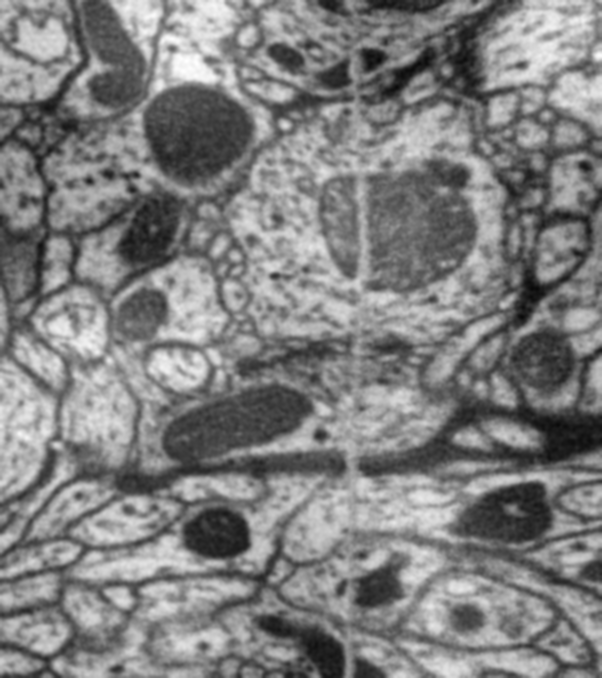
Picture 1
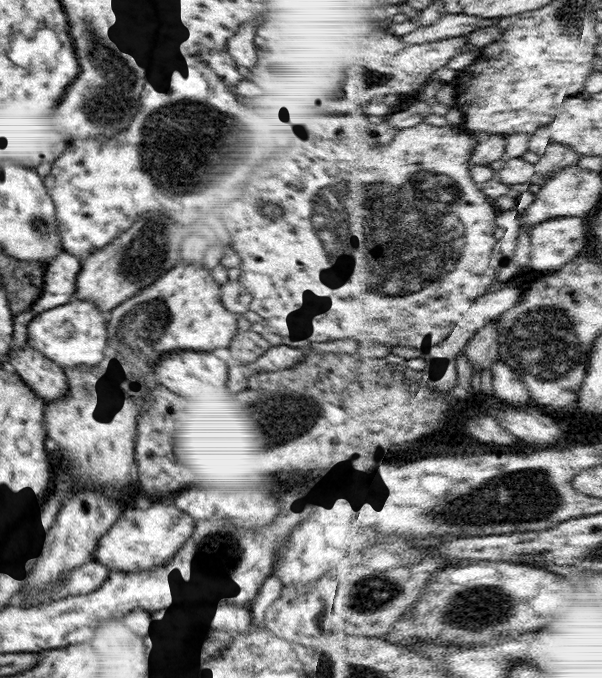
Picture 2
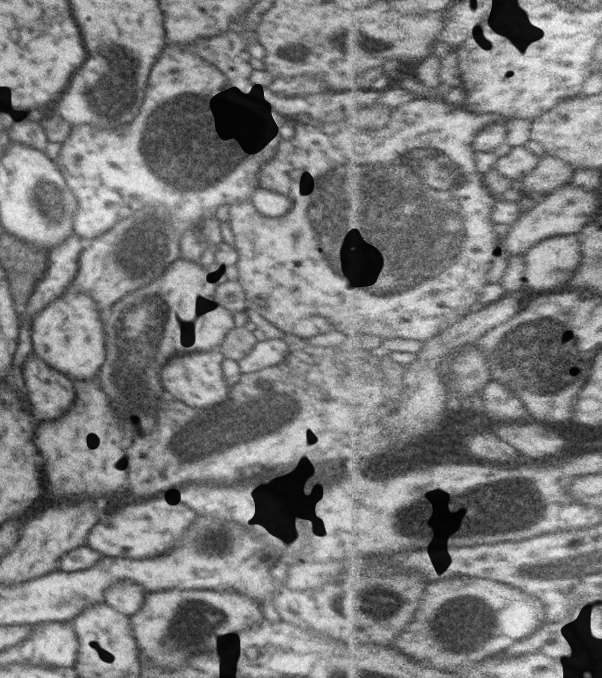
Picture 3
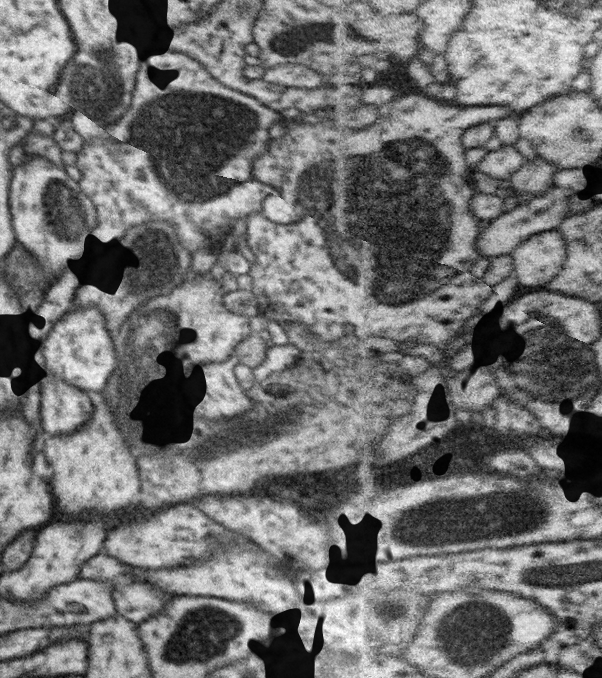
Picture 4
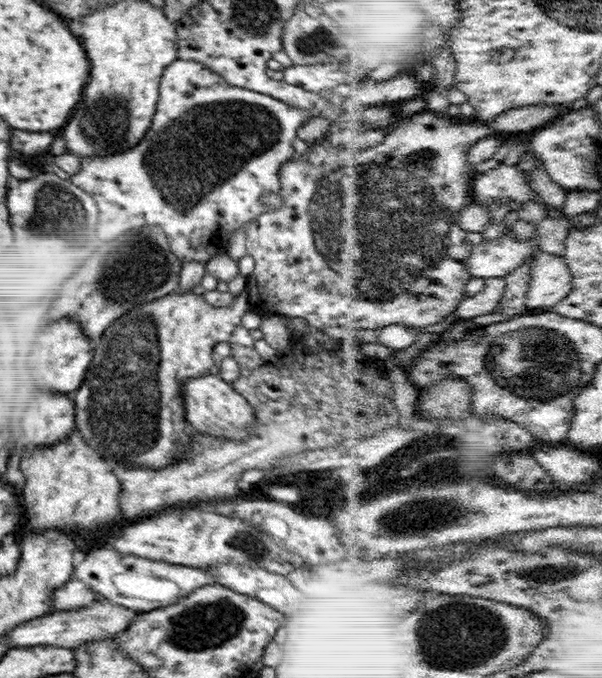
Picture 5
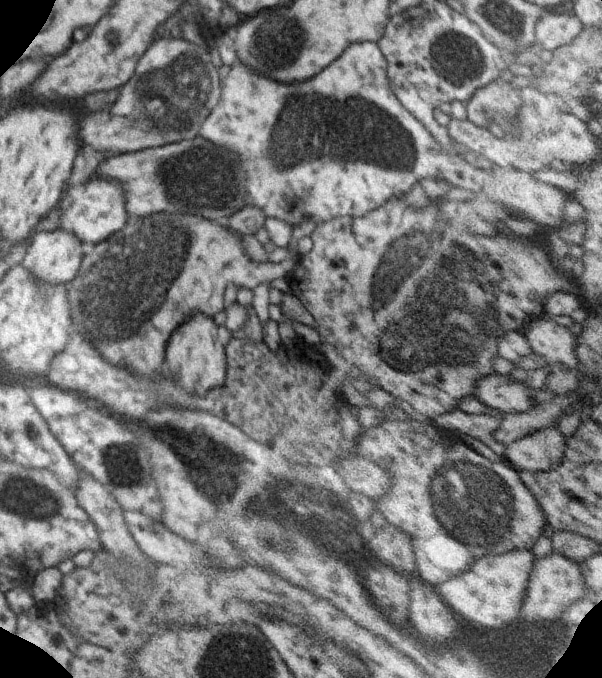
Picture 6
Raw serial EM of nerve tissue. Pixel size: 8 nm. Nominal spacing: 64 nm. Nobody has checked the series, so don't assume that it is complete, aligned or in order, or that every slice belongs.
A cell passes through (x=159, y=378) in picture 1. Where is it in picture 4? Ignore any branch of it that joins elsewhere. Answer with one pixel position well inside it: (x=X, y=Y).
(x=212, y=390)

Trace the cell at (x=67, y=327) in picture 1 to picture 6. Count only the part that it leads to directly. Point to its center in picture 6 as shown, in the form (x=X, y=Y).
(x=93, y=211)

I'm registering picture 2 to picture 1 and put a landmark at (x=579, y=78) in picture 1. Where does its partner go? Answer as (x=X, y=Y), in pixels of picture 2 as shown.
(x=574, y=104)

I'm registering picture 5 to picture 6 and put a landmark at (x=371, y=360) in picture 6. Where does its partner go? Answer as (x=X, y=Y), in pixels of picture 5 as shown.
(x=364, y=310)

